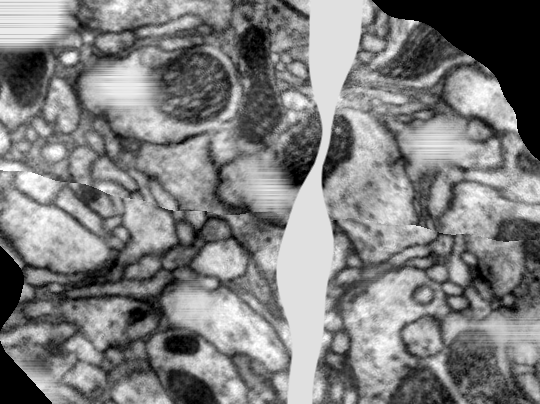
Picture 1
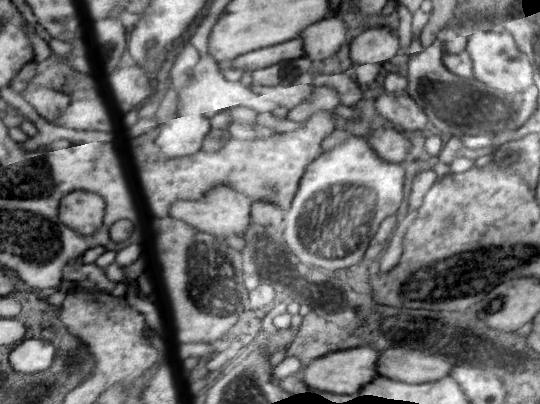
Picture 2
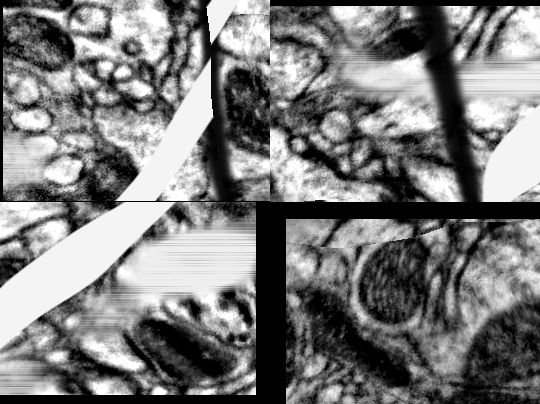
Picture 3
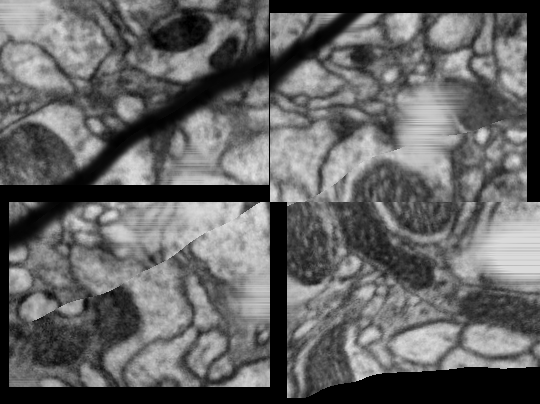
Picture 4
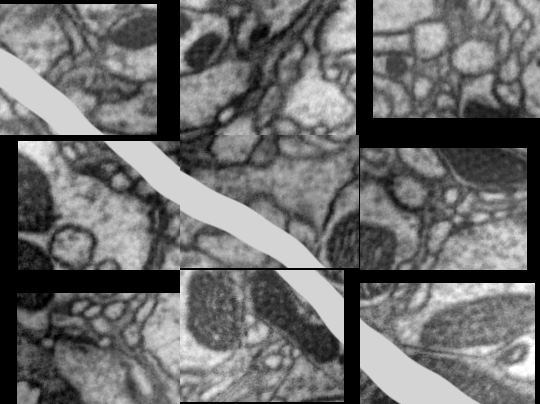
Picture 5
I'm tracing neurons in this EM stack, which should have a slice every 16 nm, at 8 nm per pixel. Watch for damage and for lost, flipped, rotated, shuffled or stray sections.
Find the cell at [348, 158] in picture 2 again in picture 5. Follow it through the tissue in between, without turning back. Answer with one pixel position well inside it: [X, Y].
[366, 235]

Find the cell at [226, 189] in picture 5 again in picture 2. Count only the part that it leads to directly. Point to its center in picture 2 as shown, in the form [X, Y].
[268, 169]

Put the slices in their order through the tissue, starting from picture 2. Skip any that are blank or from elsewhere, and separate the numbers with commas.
2, 5, 1, 4, 3

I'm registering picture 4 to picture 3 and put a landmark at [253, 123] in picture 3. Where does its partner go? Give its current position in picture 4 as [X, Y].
[301, 250]

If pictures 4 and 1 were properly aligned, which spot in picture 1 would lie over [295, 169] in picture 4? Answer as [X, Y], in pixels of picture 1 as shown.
[195, 162]

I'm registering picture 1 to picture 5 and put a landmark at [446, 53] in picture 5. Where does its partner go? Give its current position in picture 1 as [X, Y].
[9, 158]

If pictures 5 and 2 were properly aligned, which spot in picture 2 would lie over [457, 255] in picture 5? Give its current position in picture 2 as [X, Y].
[439, 209]

